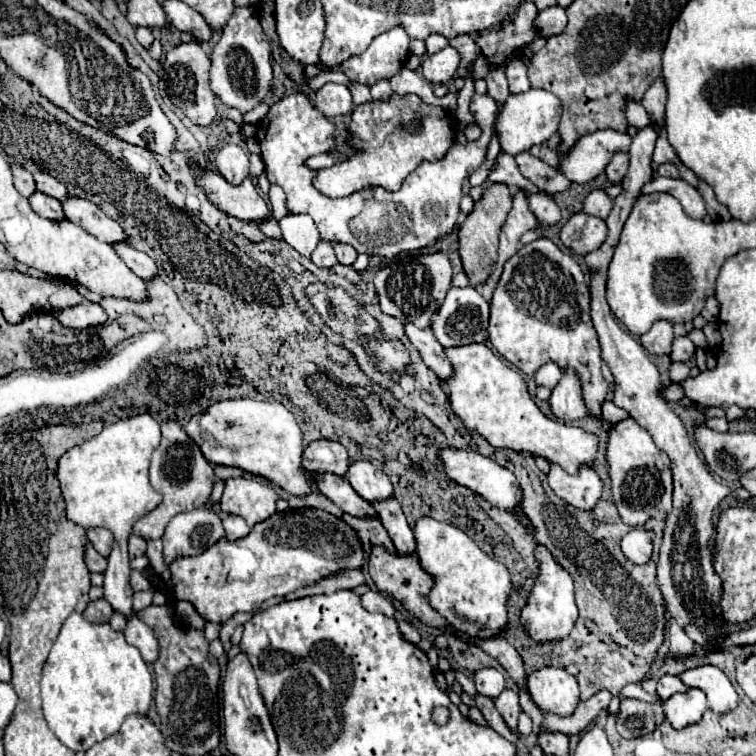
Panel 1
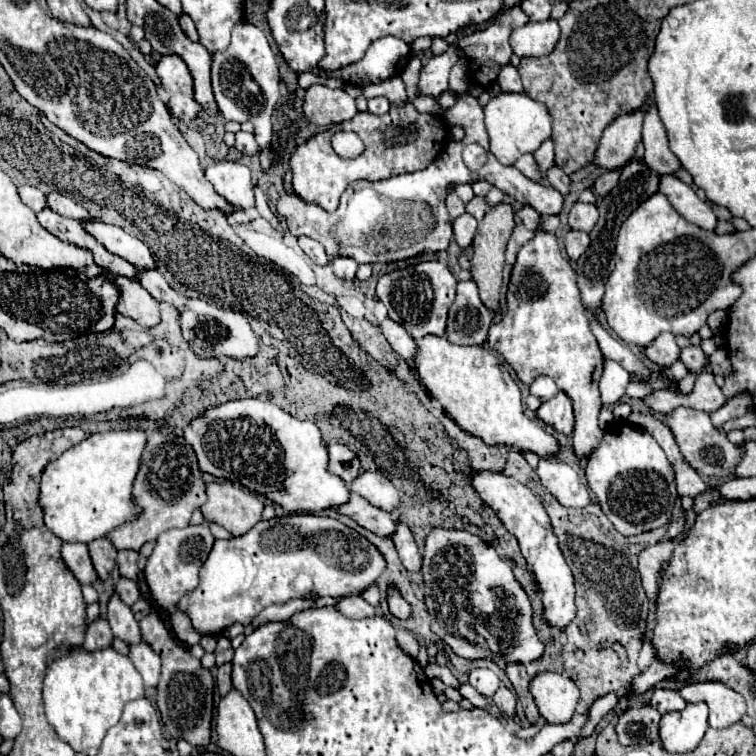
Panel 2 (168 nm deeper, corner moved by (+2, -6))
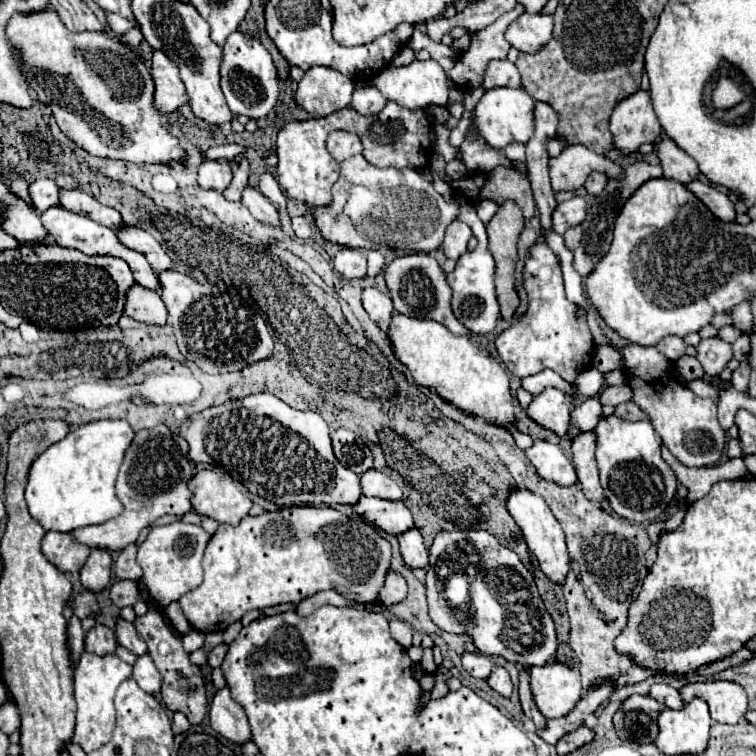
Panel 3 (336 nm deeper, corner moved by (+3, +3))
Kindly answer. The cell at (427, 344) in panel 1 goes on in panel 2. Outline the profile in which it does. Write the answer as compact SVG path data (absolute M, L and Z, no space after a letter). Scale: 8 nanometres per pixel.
M386 317L386 319L380 323L380 329L382 329L384 337L388 339L390 347L392 347L402 359L406 359L408 363L412 363L412 361L414 361L414 341L412 341L412 337L408 335L408 331L406 331L402 325L398 325L396 321L392 321L390 317Z

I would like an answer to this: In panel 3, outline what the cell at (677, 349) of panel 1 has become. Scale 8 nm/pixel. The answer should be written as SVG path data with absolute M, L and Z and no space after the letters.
M707 338L697 344L697 360L701 362L703 370L711 376L719 374L731 358L733 358L731 344L719 338Z

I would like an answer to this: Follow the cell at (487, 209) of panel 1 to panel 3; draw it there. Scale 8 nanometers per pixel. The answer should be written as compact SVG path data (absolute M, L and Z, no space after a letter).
M509 200L509 202L503 202L499 206L499 210L493 214L493 218L489 220L487 224L487 236L489 236L489 252L493 254L493 260L495 260L495 290L497 290L497 302L501 306L501 316L503 318L511 318L517 304L519 304L519 298L513 290L513 270L515 270L515 262L517 262L517 238L523 230L523 214L519 210L519 206Z

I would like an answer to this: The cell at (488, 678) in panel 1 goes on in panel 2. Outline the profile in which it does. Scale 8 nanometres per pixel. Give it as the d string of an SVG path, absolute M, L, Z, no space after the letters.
M474 669L474 671L468 675L468 683L470 683L478 693L482 693L484 697L492 697L494 691L500 687L500 679L498 679L496 673L490 671L490 669Z

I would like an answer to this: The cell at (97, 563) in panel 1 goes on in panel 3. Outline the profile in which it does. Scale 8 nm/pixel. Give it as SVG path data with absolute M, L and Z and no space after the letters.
M47 532L41 548L47 560L61 572L79 572L91 552L89 546L79 544L71 534L61 532Z

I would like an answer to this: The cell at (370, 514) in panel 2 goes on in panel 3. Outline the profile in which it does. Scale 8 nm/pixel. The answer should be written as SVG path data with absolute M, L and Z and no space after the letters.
M361 496L357 504L351 506L353 512L357 512L363 520L369 524L381 528L387 534L401 534L409 528L413 528L413 518L411 512L403 502L391 502L391 500L381 500L381 498L367 498Z

